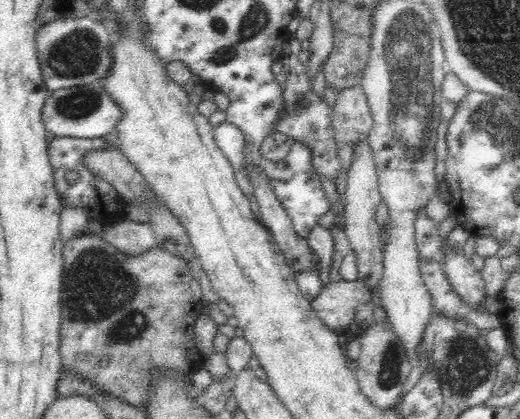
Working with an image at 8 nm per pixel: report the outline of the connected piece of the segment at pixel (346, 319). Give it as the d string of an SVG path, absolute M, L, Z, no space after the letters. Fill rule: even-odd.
M357 279L329 281L320 293L309 300L310 307L326 328L334 331L354 323L355 307L372 298L372 291Z

